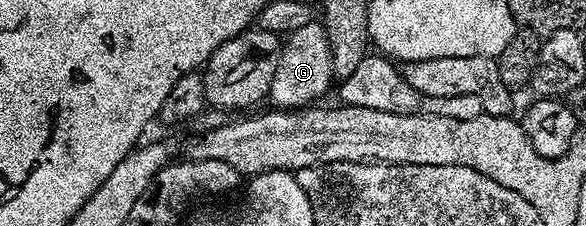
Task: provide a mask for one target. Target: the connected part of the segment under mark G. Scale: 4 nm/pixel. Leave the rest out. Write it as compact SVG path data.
M314 19L307 27L299 27L299 31L288 34L284 38L275 67L275 79L271 79L268 100L274 101L278 110L294 111L302 107L312 106L329 89L329 83L335 79L329 36L325 33L325 25Z

